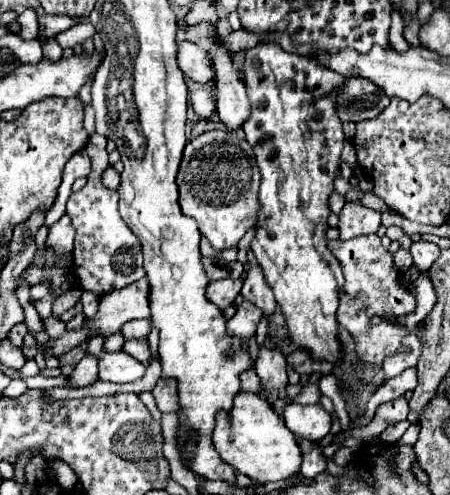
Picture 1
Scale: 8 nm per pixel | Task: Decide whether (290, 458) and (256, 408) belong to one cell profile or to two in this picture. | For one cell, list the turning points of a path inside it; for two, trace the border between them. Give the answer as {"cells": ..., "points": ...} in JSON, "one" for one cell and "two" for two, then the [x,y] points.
{"cells":"one","points":[[283,449]]}

